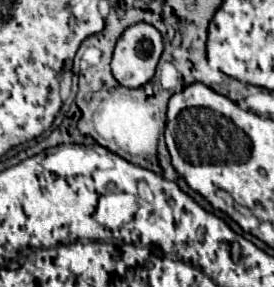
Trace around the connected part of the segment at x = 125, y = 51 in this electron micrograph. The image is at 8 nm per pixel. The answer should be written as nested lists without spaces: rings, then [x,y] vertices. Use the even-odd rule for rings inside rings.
[[[138,22],[126,28],[126,32],[118,38],[112,58],[112,74],[122,86],[138,88],[154,76],[160,54],[160,32],[152,24]]]

